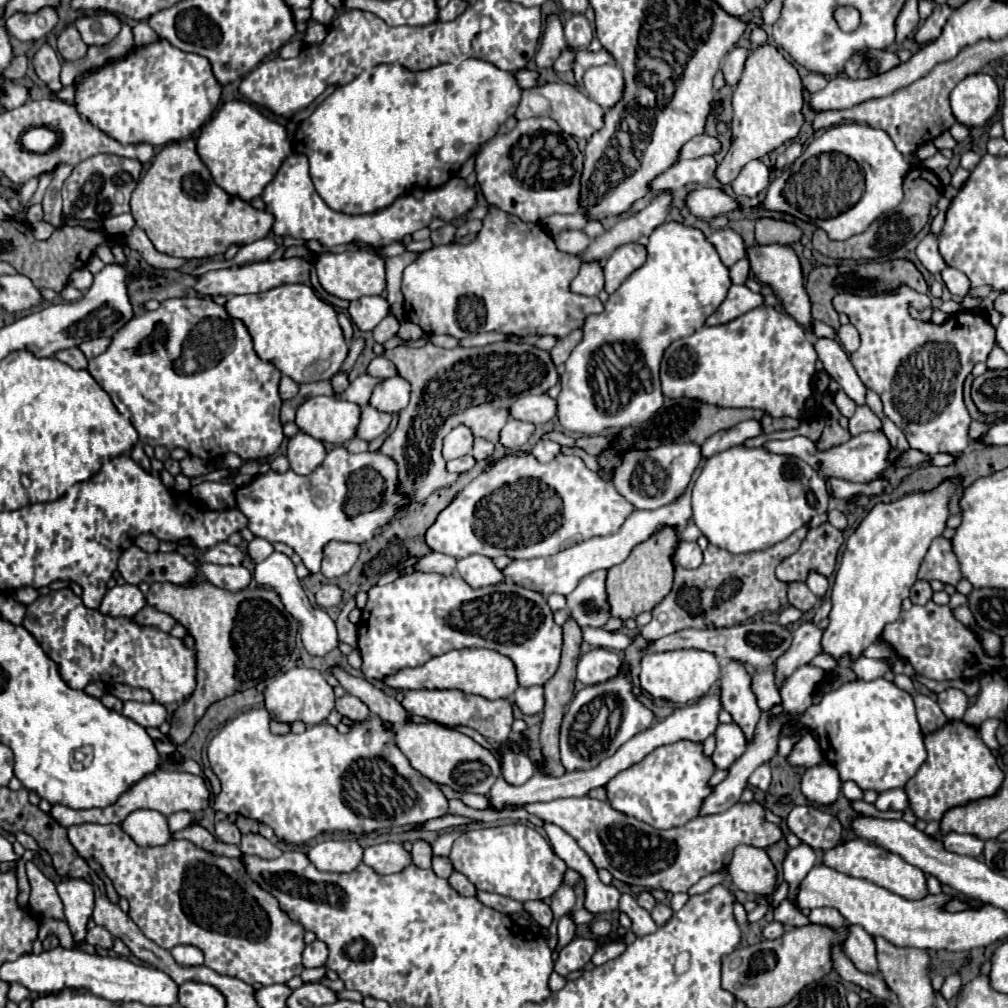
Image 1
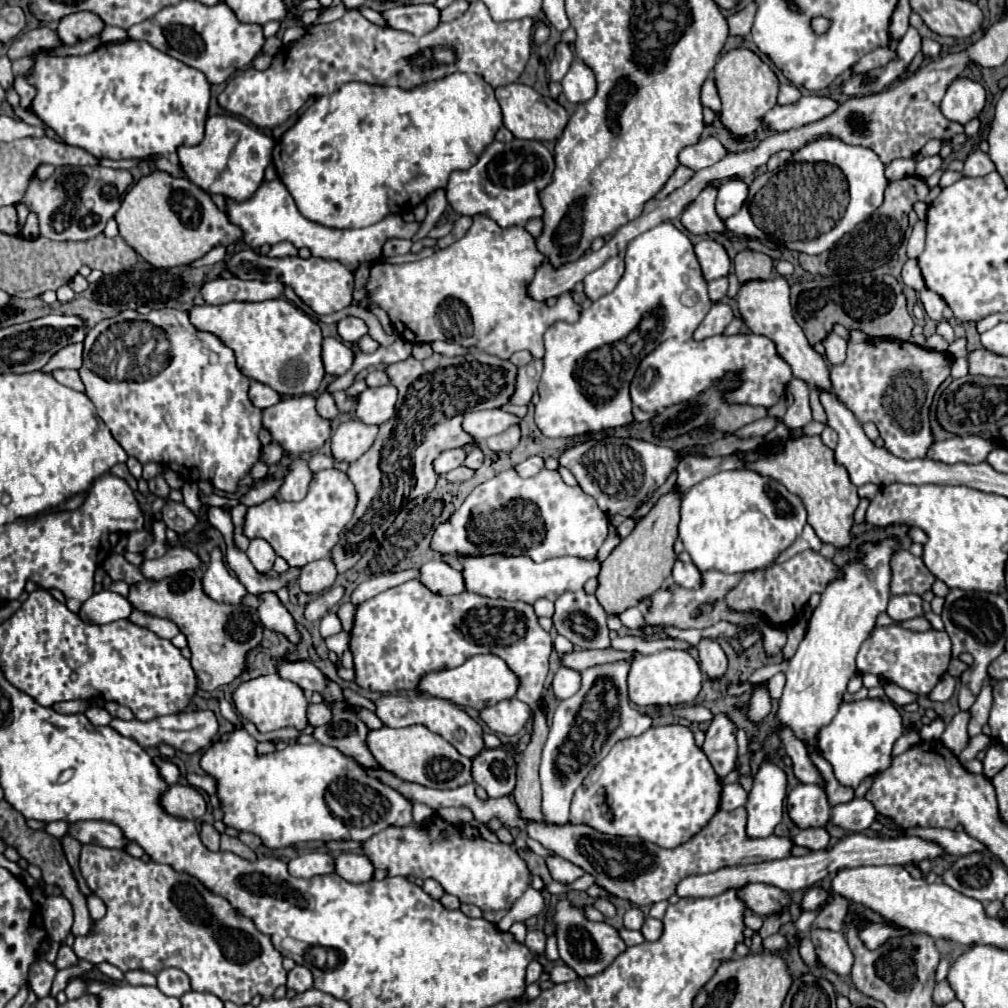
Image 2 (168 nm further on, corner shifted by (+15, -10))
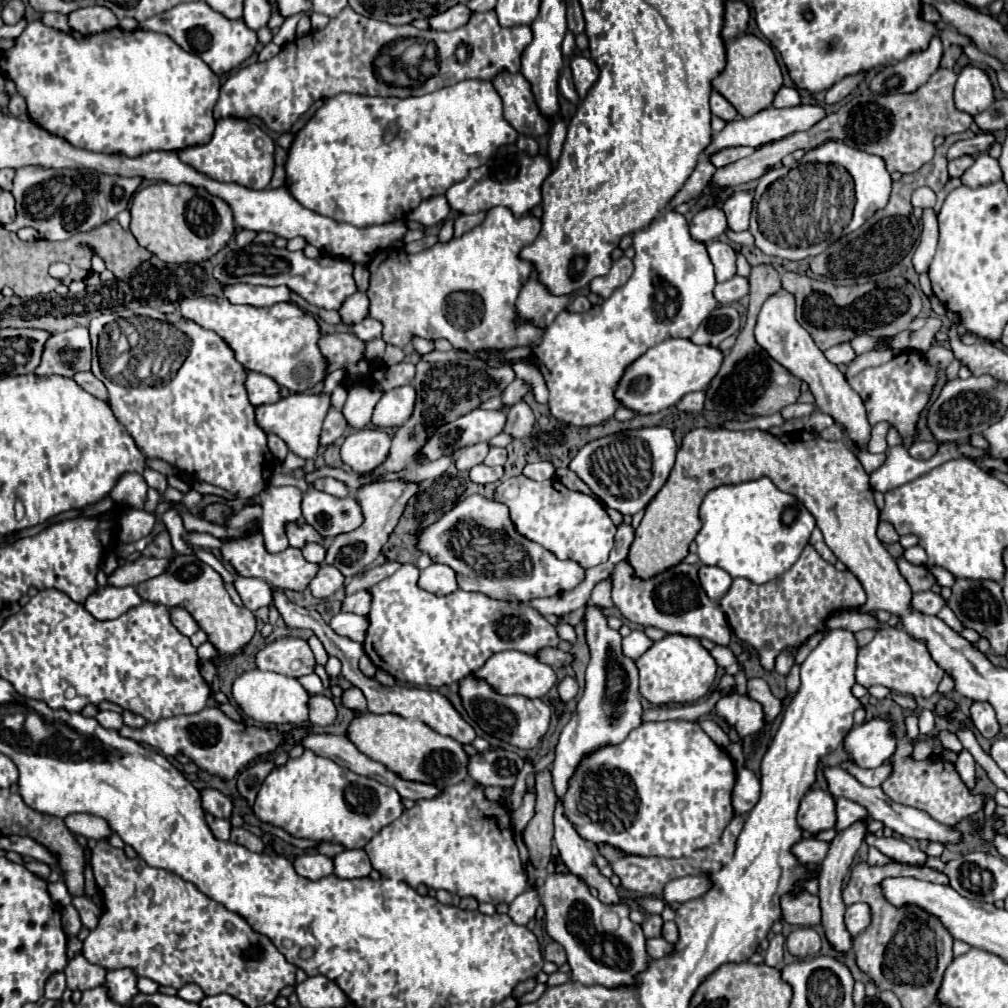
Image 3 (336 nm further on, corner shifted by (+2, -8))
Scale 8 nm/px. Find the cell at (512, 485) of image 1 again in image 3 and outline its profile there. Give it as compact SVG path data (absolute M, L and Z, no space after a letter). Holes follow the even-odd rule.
M524 474L512 476L500 482L494 492L494 500L508 506L510 520L518 534L532 542L538 542L558 560L570 558L584 568L592 568L608 560L616 534L614 522L592 496L566 488L558 478L536 482Z

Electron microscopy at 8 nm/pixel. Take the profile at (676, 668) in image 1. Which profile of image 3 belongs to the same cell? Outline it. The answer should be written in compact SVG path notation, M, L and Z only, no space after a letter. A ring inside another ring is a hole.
M670 634L664 640L654 642L654 646L648 652L644 652L636 660L636 664L640 670L640 694L656 706L668 702L676 702L676 704L698 702L710 692L718 668L716 660L698 642L698 638L682 636L682 634Z

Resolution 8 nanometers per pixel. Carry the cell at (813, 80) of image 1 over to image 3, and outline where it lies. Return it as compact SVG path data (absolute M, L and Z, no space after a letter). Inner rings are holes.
M782 88L774 100L776 108L786 108L786 106L798 106L800 104L800 92L796 88Z

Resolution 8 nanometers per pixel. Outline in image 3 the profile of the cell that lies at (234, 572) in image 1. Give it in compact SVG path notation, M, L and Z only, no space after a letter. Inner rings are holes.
M236 576L234 588L240 594L244 606L252 612L258 610L260 606L270 606L272 604L272 588L260 578Z

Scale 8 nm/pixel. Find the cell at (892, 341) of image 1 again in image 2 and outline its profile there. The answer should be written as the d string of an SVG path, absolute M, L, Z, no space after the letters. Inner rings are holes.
M851 330L847 360L839 366L831 366L831 382L837 398L841 398L841 402L853 412L859 424L873 422L879 428L881 438L885 442L885 450L889 450L897 458L913 460L913 458L925 458L927 448L933 444L929 428L929 406L933 402L935 390L949 376L949 372L951 372L951 358L943 352L923 350L921 346L915 346L911 342L869 338L863 332Z

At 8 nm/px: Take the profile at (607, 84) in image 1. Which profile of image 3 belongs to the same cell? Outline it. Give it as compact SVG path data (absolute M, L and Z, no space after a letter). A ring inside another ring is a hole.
M576 56L576 58L570 62L570 68L572 68L572 74L574 74L576 92L578 92L580 100L584 100L586 94L588 94L588 90L590 90L590 88L594 86L594 82L598 80L600 68L594 64L594 60L584 58L584 56Z

